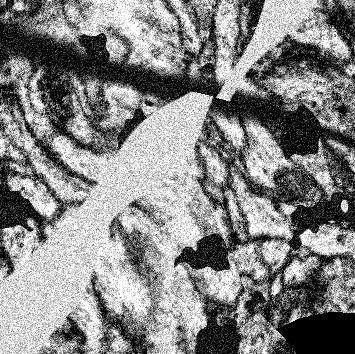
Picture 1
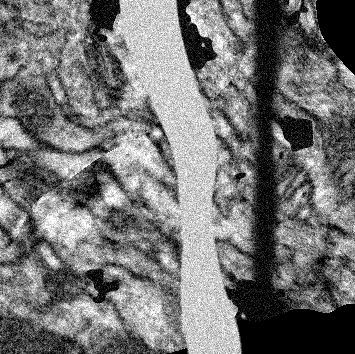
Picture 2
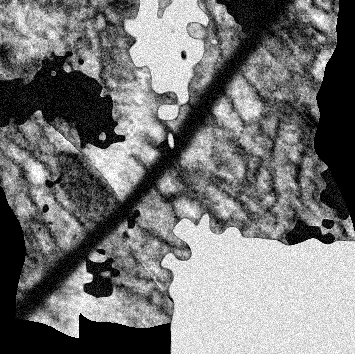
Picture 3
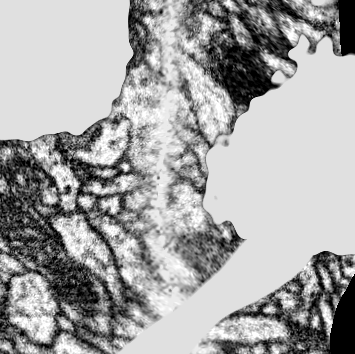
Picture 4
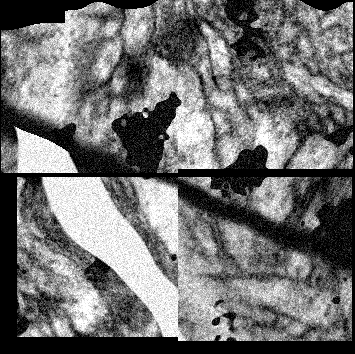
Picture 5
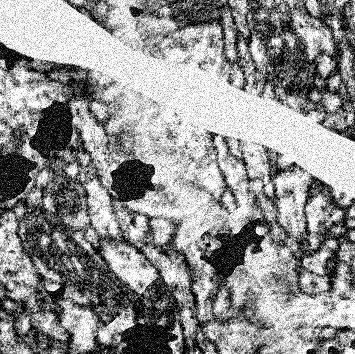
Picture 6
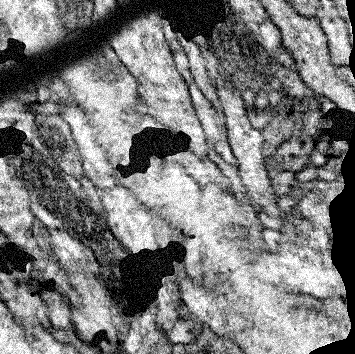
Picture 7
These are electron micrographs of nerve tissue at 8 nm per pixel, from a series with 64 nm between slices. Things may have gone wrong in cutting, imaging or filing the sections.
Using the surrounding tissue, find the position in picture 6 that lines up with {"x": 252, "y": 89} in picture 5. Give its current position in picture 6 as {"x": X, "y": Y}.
{"x": 265, "y": 34}

